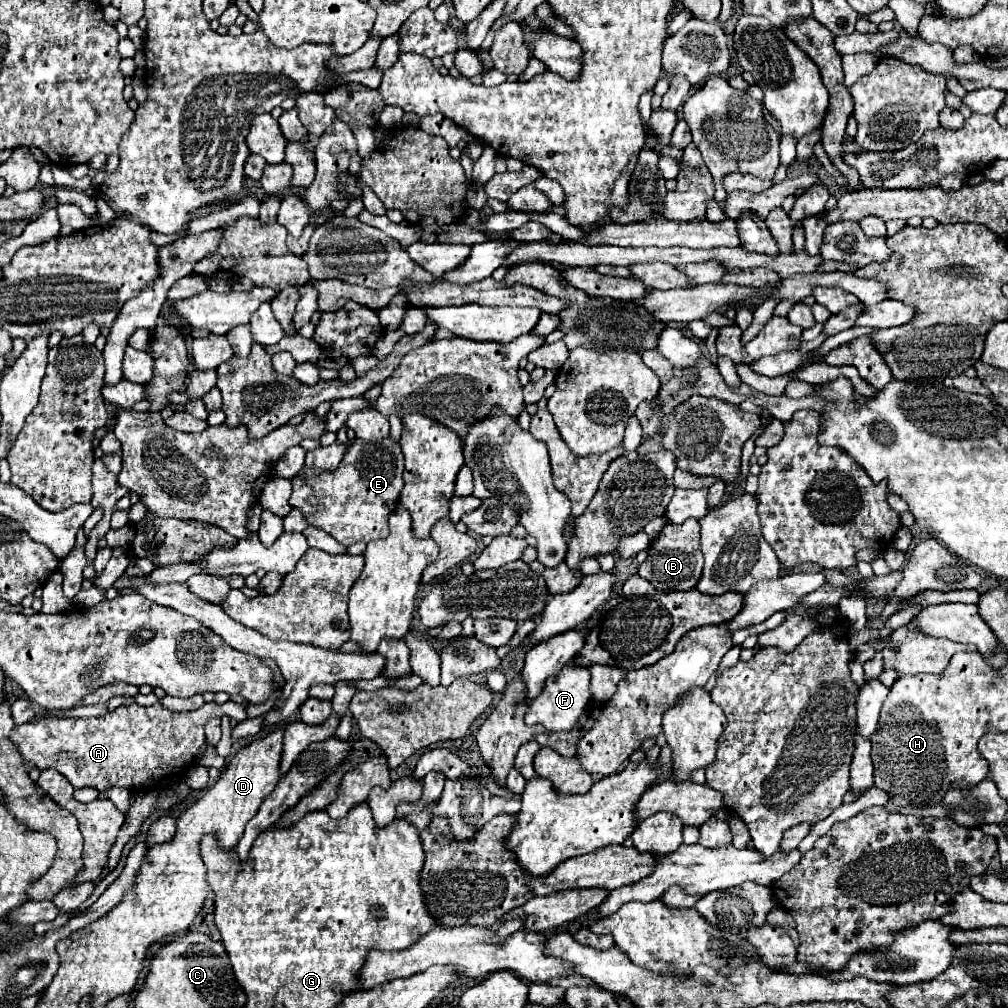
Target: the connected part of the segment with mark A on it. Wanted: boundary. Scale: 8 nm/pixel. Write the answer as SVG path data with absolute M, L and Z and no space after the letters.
M159 702L149 706L149 708L143 708L139 704L129 704L129 706L119 706L101 718L57 718L57 716L49 716L49 718L41 718L35 722L27 722L27 724L13 728L11 740L17 744L21 756L27 762L37 766L39 770L55 768L75 788L93 786L99 792L103 792L107 788L116 786L142 791L148 786L157 784L161 778L171 778L175 770L177 770L177 774L183 774L187 766L195 764L199 750L205 744L205 732L203 732L205 722L209 718L221 718L223 715L228 715L238 722L247 719L243 706L233 704L233 702L226 702L223 706L211 702L211 704L203 704L199 710L191 710L191 712L171 712L171 710L163 708Z

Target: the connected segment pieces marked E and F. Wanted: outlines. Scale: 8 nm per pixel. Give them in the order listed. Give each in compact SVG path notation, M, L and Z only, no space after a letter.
M391 438L383 440L381 444L369 444L369 448L365 448L365 444L361 444L361 440L353 440L335 472L323 472L317 468L303 468L299 472L299 476L293 478L293 494L291 494L289 504L295 508L301 508L311 526L325 530L343 546L351 546L361 540L371 542L371 540L389 536L387 522L389 522L389 516L393 514L393 510L397 508L399 492L403 488L401 474L403 474L401 448L399 448L399 444L391 442Z
M567 664L557 676L551 676L545 682L545 688L537 700L529 702L525 722L527 724L543 724L549 732L571 732L579 716L585 712L589 704L589 668L577 668L573 664Z

